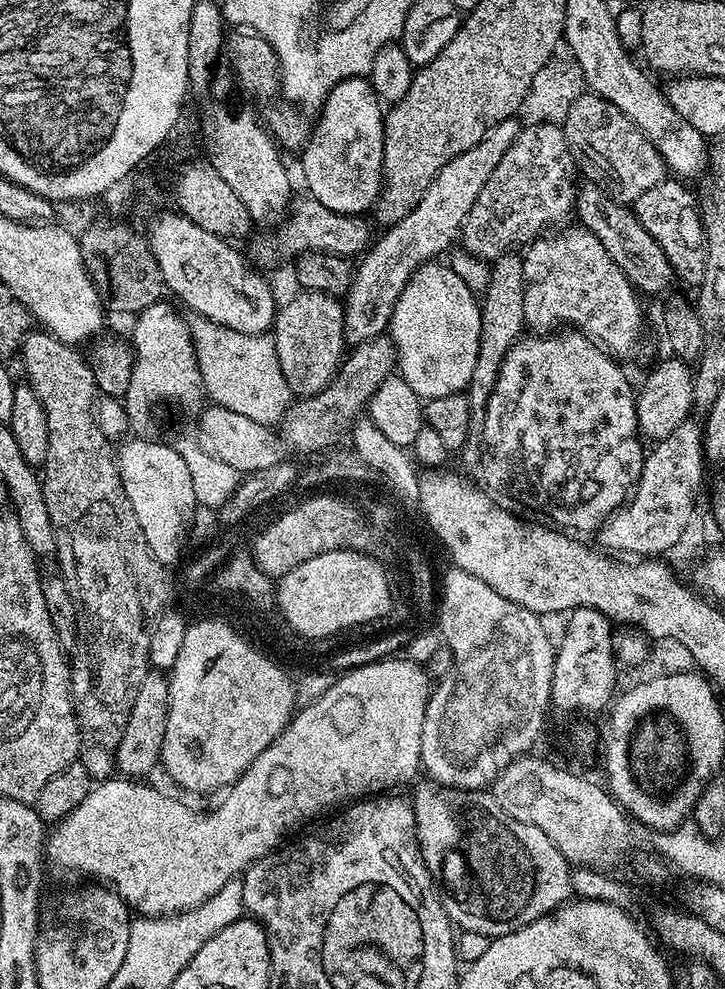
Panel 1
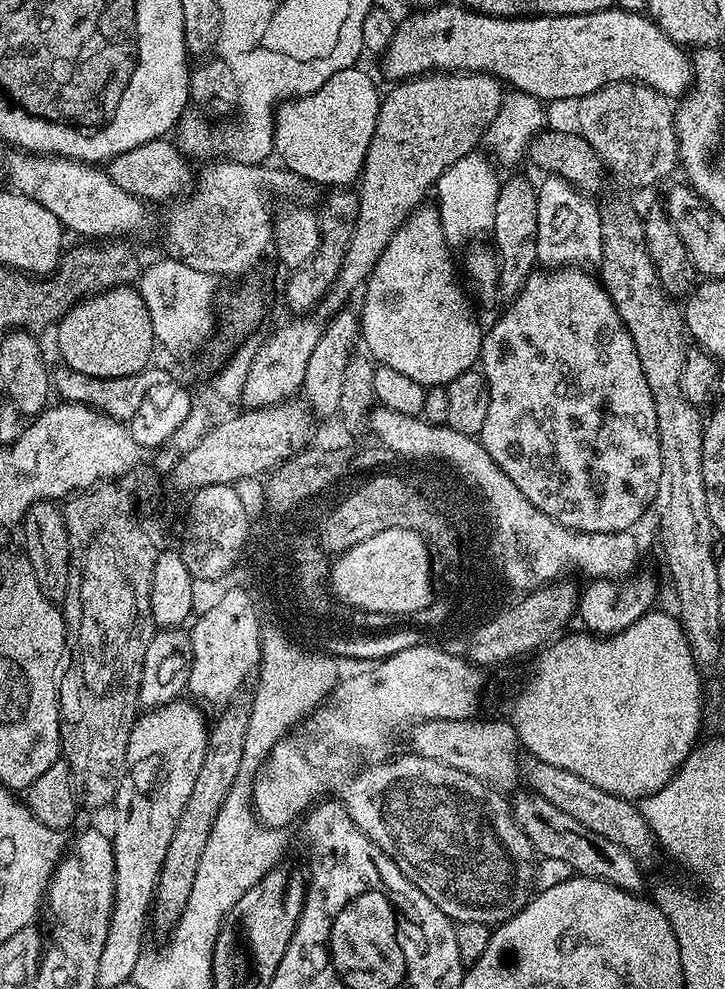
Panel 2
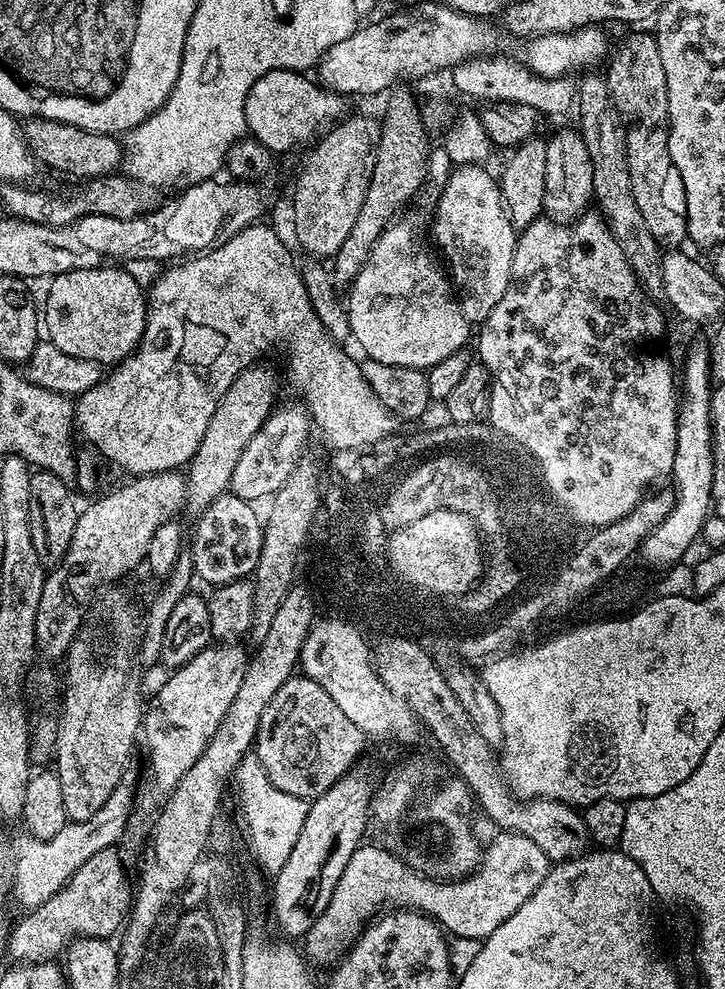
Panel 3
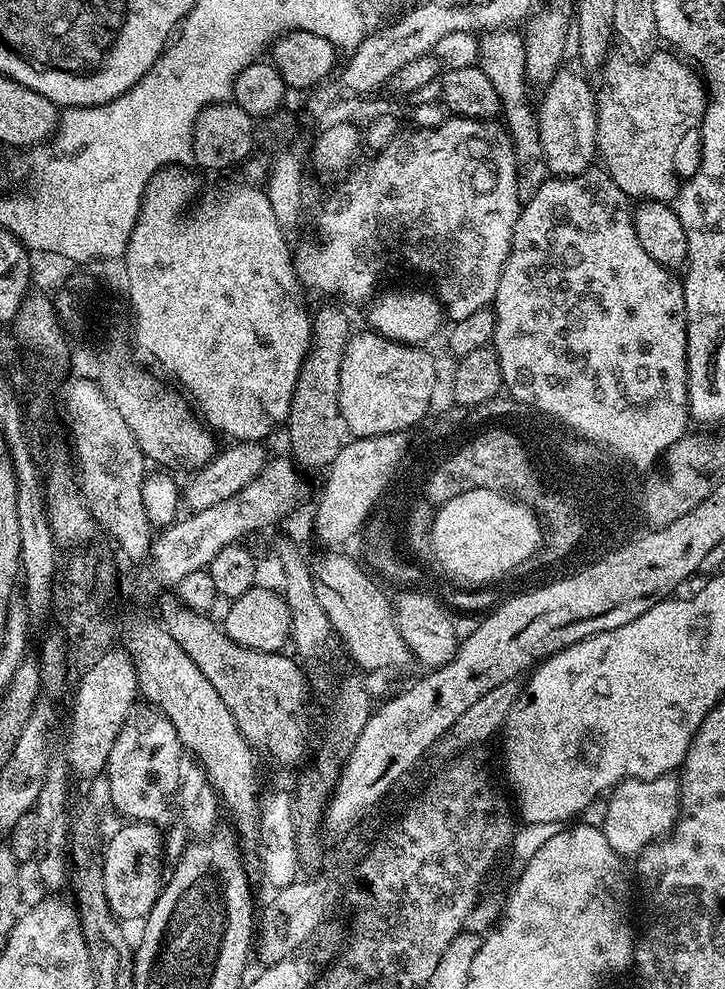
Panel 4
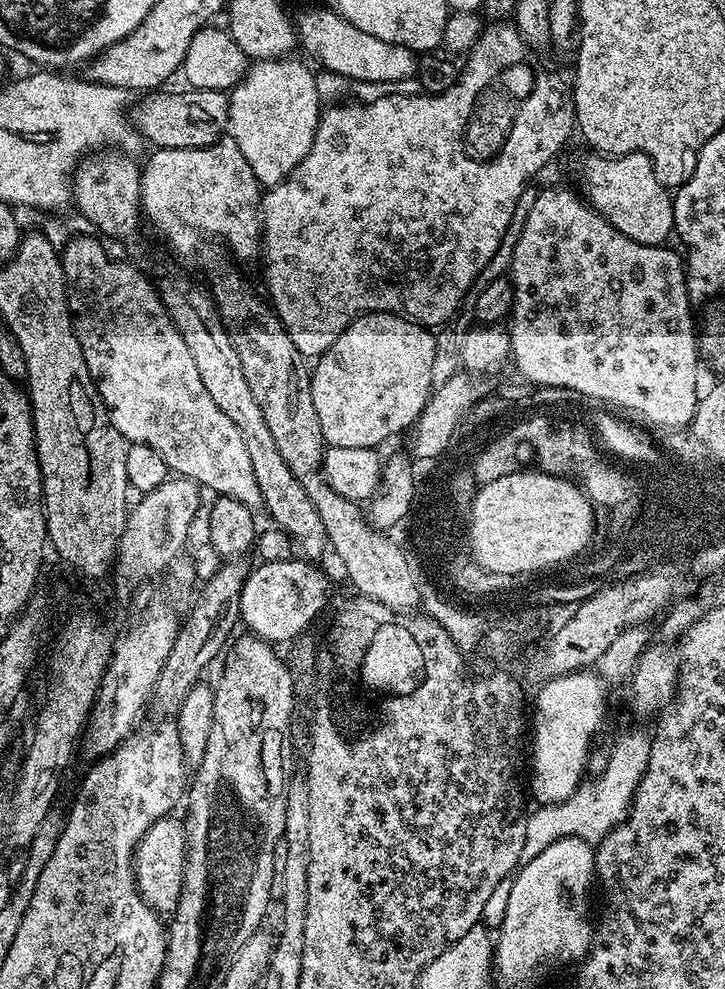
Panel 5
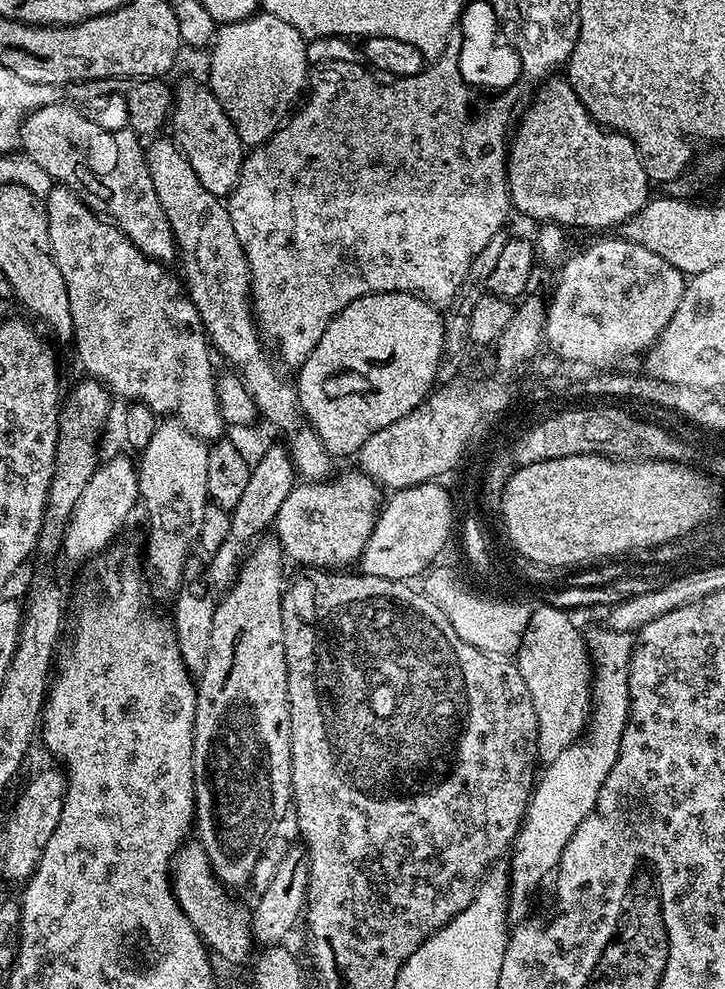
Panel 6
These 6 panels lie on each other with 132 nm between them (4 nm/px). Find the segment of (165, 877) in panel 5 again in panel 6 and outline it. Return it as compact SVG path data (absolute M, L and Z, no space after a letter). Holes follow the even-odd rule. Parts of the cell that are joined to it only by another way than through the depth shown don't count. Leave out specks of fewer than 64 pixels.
M192 838L181 845L180 851L174 857L174 867L170 872L170 887L172 895L176 897L176 902L180 909L184 911L185 920L189 920L200 933L205 945L217 957L221 956L224 960L229 960L232 964L240 964L248 956L248 951L254 948L254 937L252 934L253 913L244 904L239 904L232 895L226 891L225 885L216 879L212 871L212 863L208 861L208 855L199 839Z

